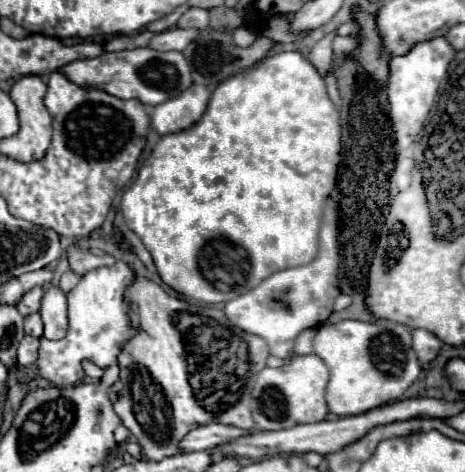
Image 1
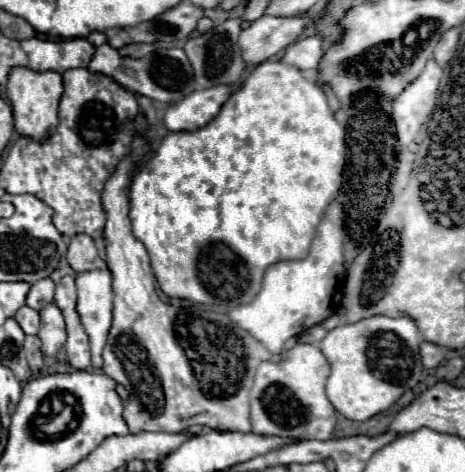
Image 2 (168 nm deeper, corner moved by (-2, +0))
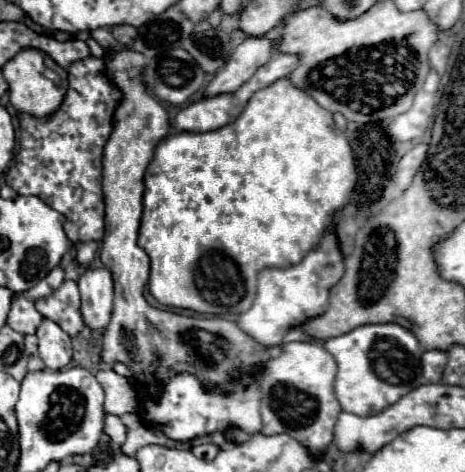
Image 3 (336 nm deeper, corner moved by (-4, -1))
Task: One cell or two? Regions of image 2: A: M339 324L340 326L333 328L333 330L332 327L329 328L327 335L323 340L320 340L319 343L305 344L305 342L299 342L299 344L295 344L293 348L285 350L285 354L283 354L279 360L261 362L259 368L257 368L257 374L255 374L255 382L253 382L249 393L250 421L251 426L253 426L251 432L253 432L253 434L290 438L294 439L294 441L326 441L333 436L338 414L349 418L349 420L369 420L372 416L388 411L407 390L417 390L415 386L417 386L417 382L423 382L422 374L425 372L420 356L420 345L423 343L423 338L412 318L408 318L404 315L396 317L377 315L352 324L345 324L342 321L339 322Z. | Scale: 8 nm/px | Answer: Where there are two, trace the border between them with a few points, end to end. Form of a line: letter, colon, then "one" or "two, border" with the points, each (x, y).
A: two, border (317, 343), (329, 365), (324, 392), (338, 413)

